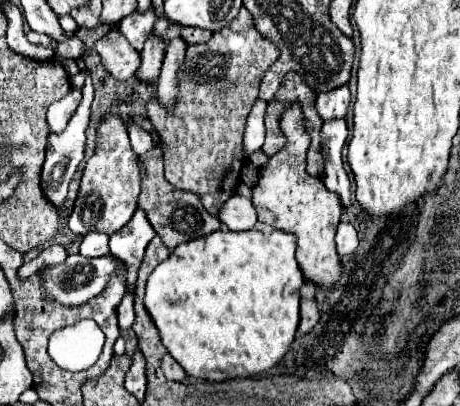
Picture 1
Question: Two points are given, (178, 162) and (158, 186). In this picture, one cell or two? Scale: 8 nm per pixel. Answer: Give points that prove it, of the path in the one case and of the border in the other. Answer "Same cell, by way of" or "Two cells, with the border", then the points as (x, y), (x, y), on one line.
Two cells, with the border (159, 142), (163, 151), (167, 182), (177, 188), (177, 190), (199, 196), (203, 206), (212, 215), (217, 215)

